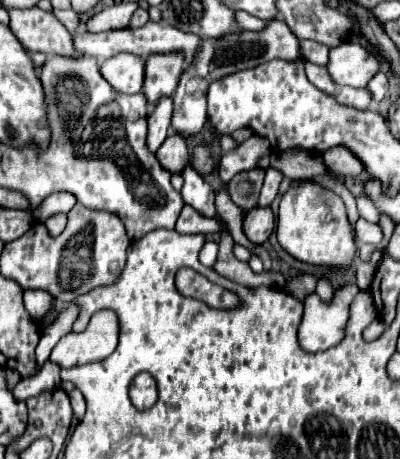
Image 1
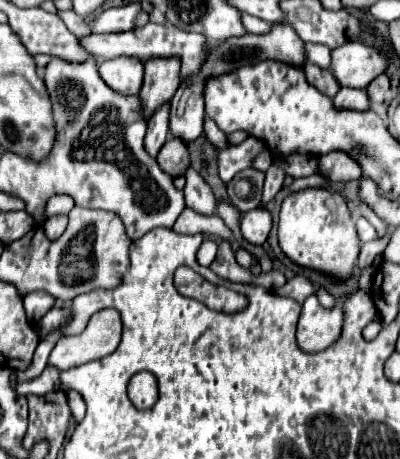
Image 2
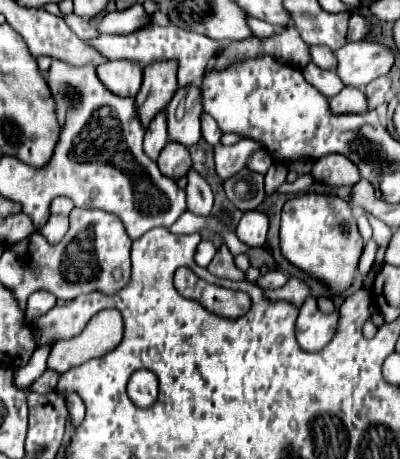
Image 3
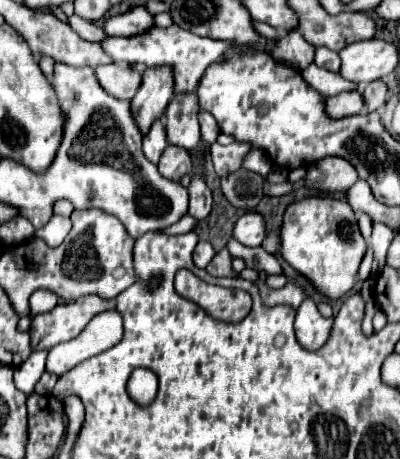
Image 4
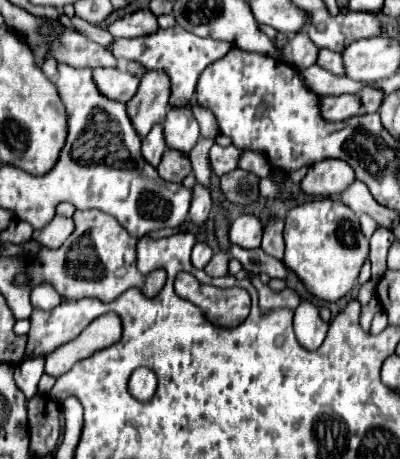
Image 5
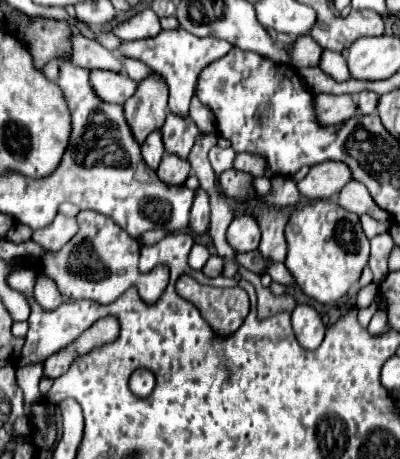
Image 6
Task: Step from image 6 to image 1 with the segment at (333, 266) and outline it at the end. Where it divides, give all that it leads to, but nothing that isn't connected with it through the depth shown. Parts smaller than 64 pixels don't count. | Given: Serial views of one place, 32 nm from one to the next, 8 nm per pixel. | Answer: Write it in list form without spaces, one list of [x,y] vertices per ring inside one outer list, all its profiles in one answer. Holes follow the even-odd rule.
[[[294,180],[282,196],[278,212],[278,242],[292,258],[324,268],[348,270],[356,256],[354,228],[346,216],[342,198],[314,182]]]

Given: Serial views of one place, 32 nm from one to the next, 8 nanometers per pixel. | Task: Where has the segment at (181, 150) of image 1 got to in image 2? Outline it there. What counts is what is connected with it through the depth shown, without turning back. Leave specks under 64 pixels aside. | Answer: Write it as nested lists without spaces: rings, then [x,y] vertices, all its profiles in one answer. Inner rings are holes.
[[[170,138],[170,140],[162,146],[162,150],[160,150],[160,154],[158,154],[156,160],[158,160],[158,166],[160,166],[166,174],[170,174],[172,178],[184,176],[184,172],[186,172],[188,166],[190,166],[188,148],[186,148],[186,144],[184,144],[182,140],[178,140],[178,138]]]

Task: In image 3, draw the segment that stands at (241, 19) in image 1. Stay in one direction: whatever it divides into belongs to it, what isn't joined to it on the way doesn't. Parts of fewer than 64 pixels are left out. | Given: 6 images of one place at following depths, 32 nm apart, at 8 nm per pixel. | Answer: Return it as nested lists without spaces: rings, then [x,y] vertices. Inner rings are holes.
[[[248,16],[247,22],[255,36],[269,37],[274,33],[274,27],[265,21]]]

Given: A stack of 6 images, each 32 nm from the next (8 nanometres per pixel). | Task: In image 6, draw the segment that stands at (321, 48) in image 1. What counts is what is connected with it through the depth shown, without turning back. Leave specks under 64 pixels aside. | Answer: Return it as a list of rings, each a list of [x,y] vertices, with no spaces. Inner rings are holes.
[[[324,50],[322,60],[320,60],[320,68],[330,74],[336,82],[344,82],[350,80],[350,72],[348,72],[348,64],[344,60],[344,56],[340,52],[332,52],[332,50]]]

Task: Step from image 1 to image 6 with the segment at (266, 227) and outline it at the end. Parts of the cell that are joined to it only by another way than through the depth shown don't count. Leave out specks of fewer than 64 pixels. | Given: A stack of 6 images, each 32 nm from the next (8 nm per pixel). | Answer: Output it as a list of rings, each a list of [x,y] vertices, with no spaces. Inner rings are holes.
[[[248,214],[236,216],[226,230],[226,242],[236,252],[256,250],[258,242],[260,242],[260,228],[258,228],[256,220]]]

